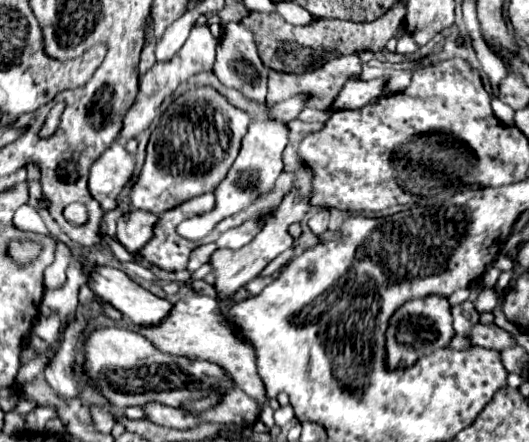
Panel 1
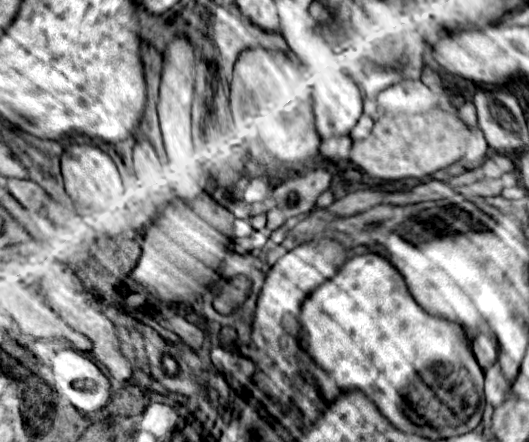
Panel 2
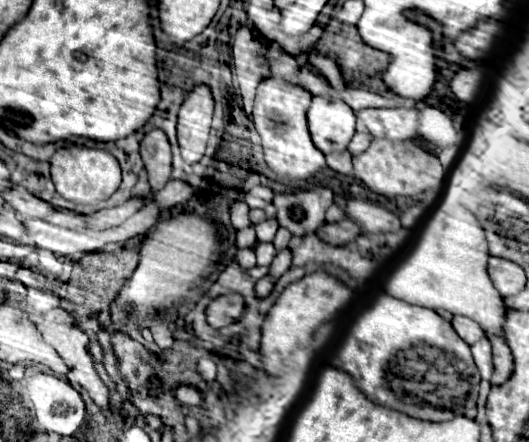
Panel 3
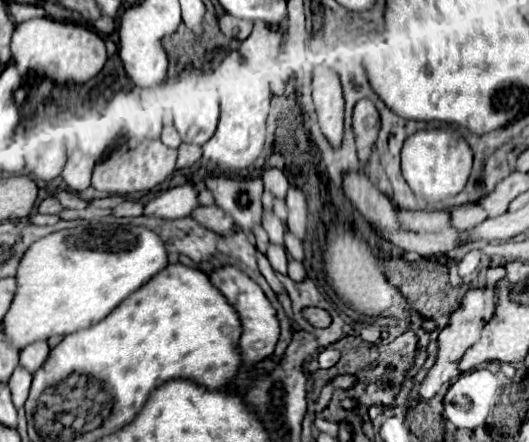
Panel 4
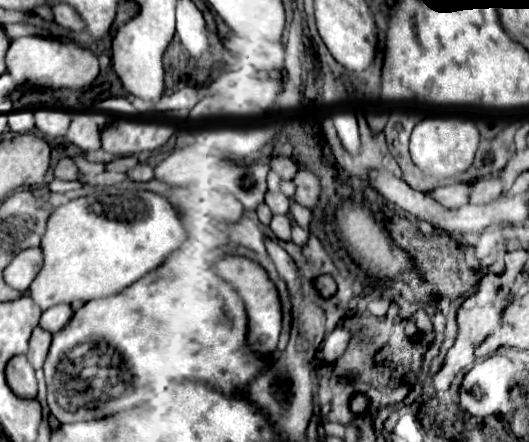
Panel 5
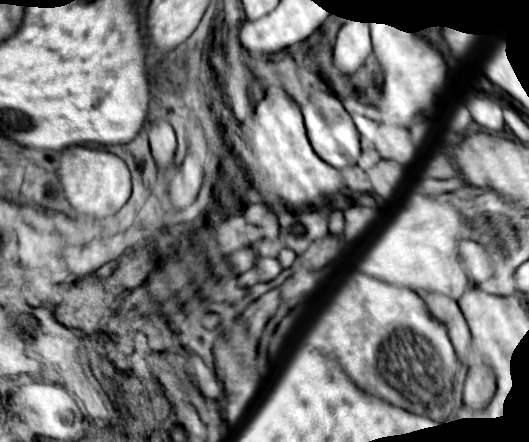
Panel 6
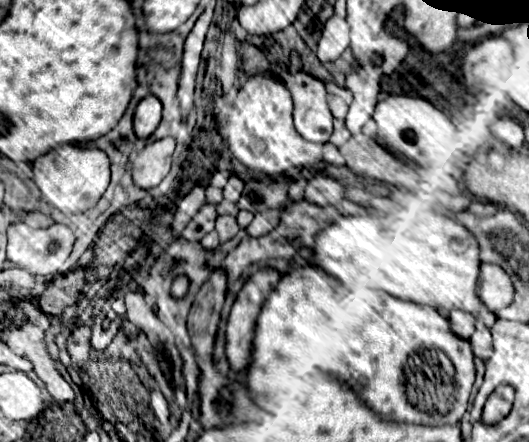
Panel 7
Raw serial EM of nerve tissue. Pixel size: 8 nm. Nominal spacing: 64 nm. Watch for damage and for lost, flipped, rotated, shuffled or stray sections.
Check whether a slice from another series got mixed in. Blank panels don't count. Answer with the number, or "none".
1

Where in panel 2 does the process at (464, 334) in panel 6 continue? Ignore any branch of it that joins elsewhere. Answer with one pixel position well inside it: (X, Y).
(498, 387)

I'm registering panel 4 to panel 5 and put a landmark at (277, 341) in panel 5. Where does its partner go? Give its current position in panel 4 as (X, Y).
(274, 348)

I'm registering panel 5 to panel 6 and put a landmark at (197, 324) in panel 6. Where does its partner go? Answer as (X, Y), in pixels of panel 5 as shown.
(343, 286)

